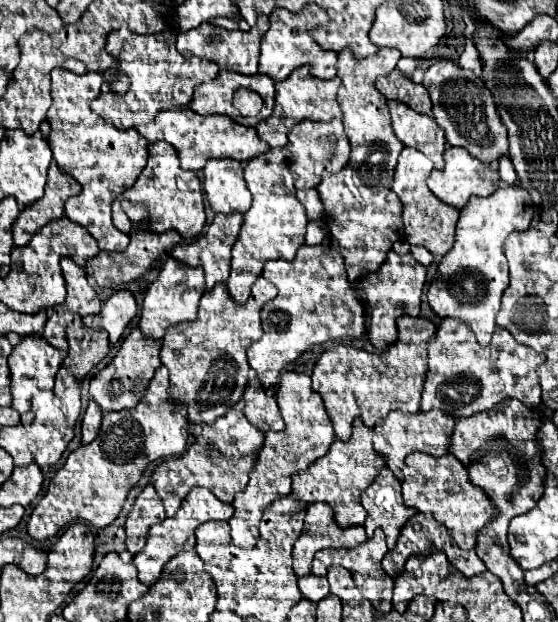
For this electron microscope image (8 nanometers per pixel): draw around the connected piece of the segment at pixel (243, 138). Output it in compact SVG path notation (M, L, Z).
M189 108L165 110L153 122L139 126L137 132L145 136L149 142L157 142L157 140L169 142L177 150L181 168L193 170L193 172L203 170L207 160L211 158L233 158L233 160L245 162L269 150L267 142L263 142L257 136L255 128L245 128L235 120L229 120L227 116L199 116Z

